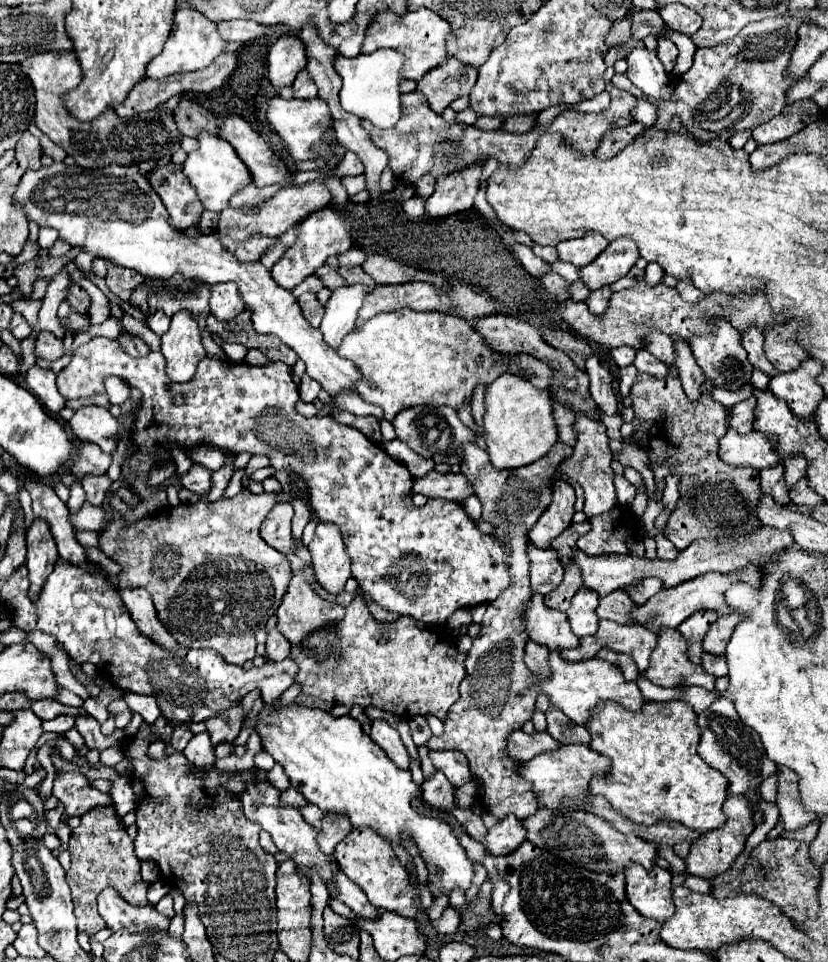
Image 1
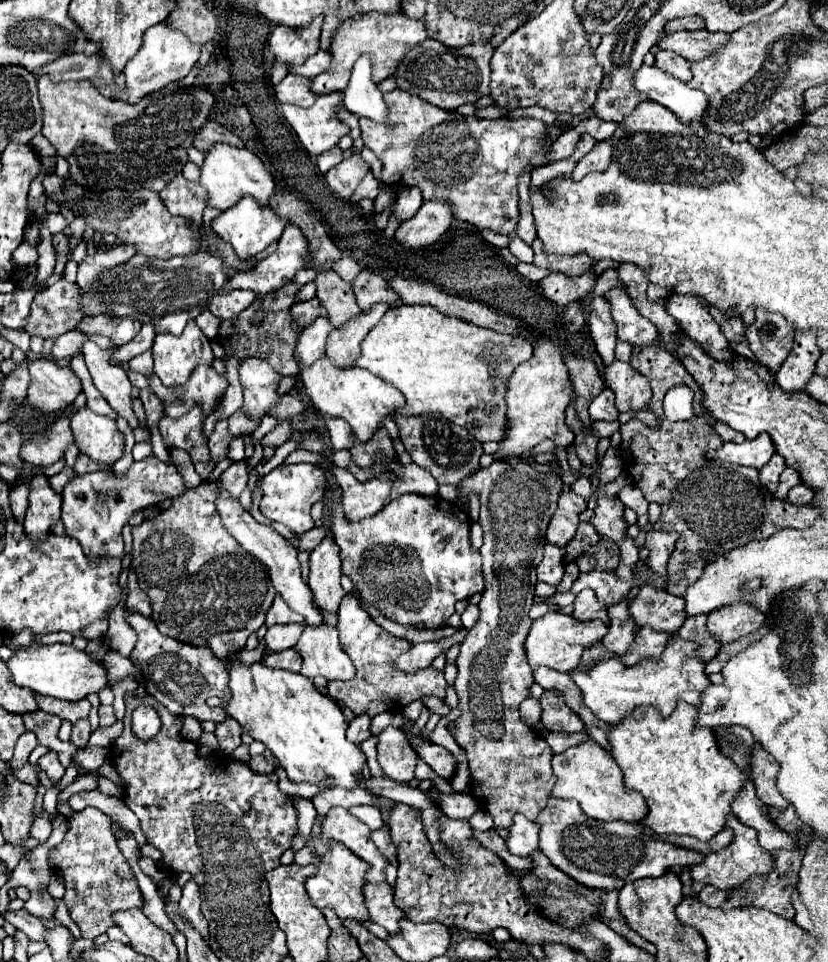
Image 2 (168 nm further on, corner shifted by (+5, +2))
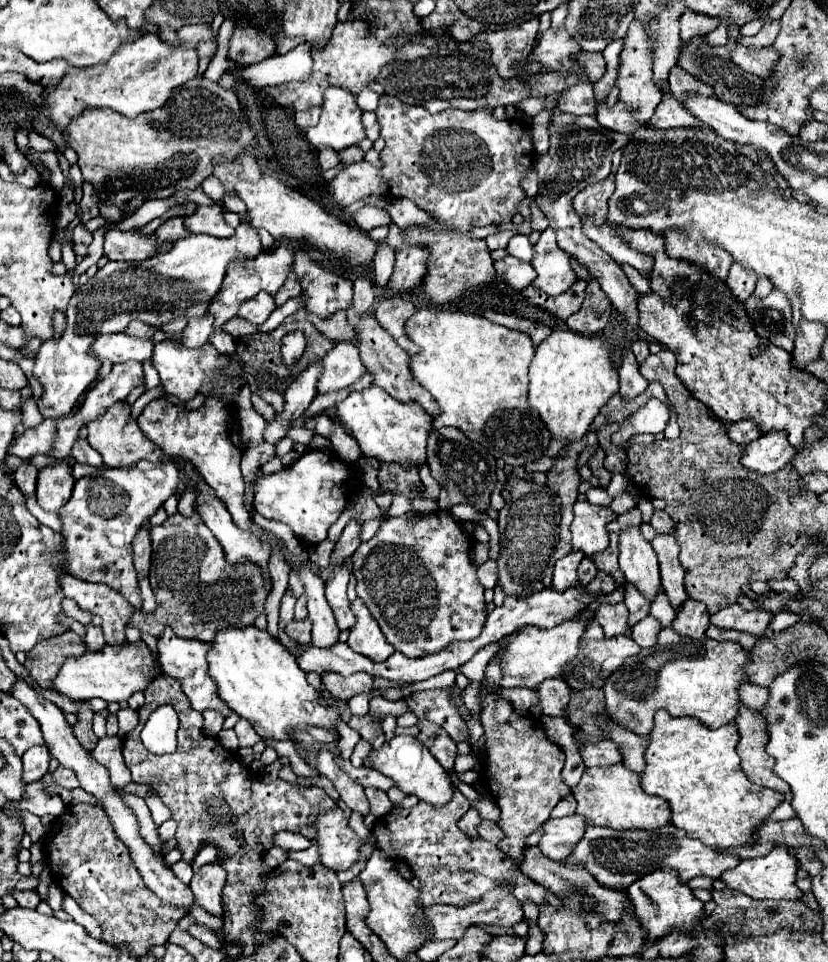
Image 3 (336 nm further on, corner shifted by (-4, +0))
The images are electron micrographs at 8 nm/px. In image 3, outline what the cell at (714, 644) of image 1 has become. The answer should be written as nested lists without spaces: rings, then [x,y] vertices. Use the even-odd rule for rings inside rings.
[[[738,604],[726,606],[720,612],[710,616],[710,622],[718,628],[726,628],[726,630],[740,630],[752,636],[764,636],[768,624],[772,620],[772,614],[756,608],[756,610],[744,610]]]

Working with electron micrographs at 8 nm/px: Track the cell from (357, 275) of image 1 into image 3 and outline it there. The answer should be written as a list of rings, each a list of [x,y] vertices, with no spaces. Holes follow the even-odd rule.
[[[384,298],[374,308],[374,316],[382,324],[382,328],[390,336],[394,336],[398,346],[402,346],[406,352],[414,350],[414,344],[410,344],[410,340],[404,334],[404,324],[414,314],[414,310],[416,310],[416,306],[406,298]]]

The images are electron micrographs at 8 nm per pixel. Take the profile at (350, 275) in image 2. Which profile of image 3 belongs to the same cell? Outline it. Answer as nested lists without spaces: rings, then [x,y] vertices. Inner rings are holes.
[[[358,276],[354,280],[354,298],[352,298],[354,308],[362,314],[366,310],[372,310],[374,300],[376,300],[376,288],[374,288],[374,284],[366,276]]]

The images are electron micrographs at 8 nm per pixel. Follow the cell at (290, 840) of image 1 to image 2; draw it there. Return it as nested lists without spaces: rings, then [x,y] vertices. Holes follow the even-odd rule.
[[[309,836],[307,846],[315,848],[321,854],[321,862],[317,864],[319,872],[315,876],[311,876],[305,884],[311,902],[319,910],[331,908],[333,912],[337,912],[337,916],[341,920],[353,918],[359,922],[369,922],[369,910],[365,908],[365,896],[363,896],[363,886],[367,884],[365,872],[369,870],[369,864],[365,864],[361,858],[353,856],[353,852],[349,852],[349,848],[345,848],[343,844],[337,844],[337,842],[331,842],[331,848],[327,848],[321,838]]]

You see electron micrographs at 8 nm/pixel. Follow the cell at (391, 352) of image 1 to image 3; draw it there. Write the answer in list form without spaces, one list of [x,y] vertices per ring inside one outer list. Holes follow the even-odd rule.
[[[420,308],[406,322],[406,336],[412,344],[420,346],[420,352],[408,354],[410,374],[414,382],[424,386],[434,396],[440,410],[438,416],[432,418],[434,428],[460,428],[470,440],[482,442],[492,450],[492,454],[496,454],[496,458],[502,458],[510,466],[524,466],[526,462],[542,456],[544,448],[550,444],[550,434],[546,434],[544,426],[538,422],[538,414],[534,414],[526,402],[528,366],[536,350],[528,334],[508,330],[478,314]]]

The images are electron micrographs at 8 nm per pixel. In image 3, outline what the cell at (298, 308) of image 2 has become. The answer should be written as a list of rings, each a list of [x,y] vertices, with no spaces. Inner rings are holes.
[[[338,310],[336,314],[330,314],[328,318],[318,318],[316,314],[308,312],[308,320],[316,326],[316,330],[324,338],[328,338],[332,342],[342,342],[342,340],[352,342],[354,340],[354,330],[350,330],[350,324],[346,322],[344,310]]]

